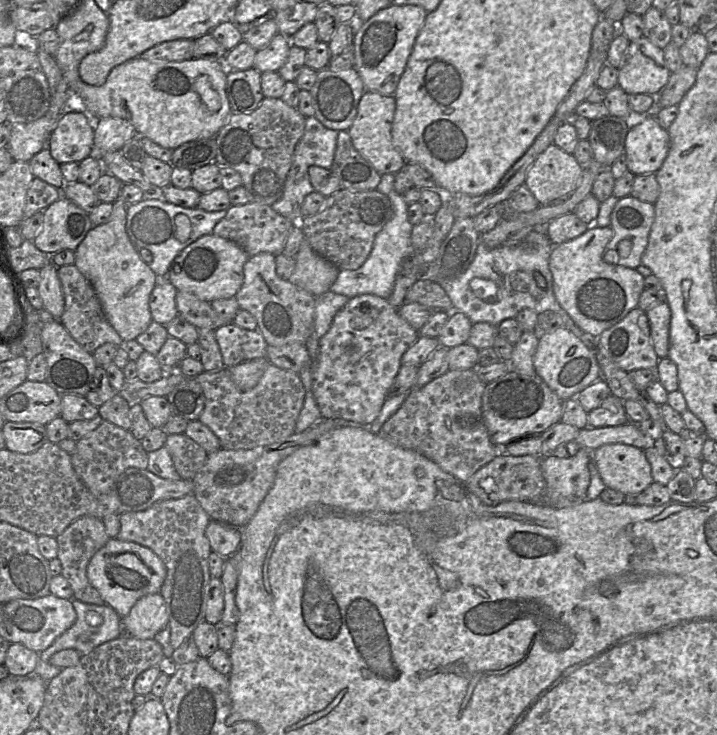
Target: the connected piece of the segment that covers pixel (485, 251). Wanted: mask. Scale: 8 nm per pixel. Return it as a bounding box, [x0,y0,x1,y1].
[438,242,597,352]

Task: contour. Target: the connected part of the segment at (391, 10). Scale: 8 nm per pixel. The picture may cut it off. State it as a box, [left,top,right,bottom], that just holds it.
[354,5,427,96]

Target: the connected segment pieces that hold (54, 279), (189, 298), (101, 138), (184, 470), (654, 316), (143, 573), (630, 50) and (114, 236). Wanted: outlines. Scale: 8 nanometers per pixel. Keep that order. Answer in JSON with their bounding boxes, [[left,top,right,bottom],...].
[[37,263,64,319],[176,291,233,331],[92,118,137,162],[164,434,208,480],[646,303,671,359],[87,538,167,618],[618,36,670,96],[74,189,157,340]]

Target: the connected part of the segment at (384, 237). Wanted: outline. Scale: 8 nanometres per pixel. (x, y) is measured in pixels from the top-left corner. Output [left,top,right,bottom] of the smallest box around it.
[330,174,413,299]

